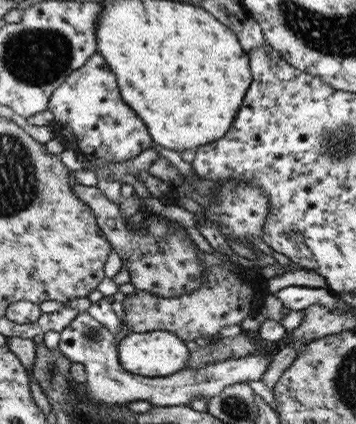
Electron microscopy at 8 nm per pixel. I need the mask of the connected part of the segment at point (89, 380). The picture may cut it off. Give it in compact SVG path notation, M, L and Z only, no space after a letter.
M86 311L77 313L77 316L69 322L67 327L59 332L58 349L68 358L71 363L79 363L85 367L86 379L81 385L83 396L87 397L91 402L99 403L100 405L128 405L133 401L146 400L151 403L153 407L158 406L179 406L188 404L196 398L196 396L202 396L203 398L210 399L212 396L219 394L223 388L236 382L244 382L247 380L260 380L261 375L265 372L267 365L269 364L269 355L263 353L262 350L255 352L251 355L247 355L238 359L227 359L221 362L205 365L196 371L181 369L179 372L175 372L166 377L149 378L138 374L127 372L118 361L117 342L115 342L115 336L103 327L103 325L96 322L91 318L90 314Z

